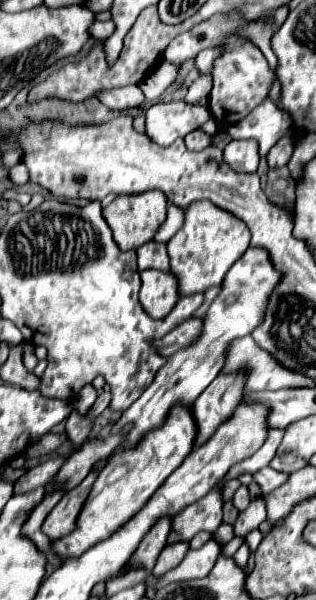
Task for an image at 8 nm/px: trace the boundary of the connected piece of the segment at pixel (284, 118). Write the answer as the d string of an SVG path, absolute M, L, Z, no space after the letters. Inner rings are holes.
M265 97L257 109L253 109L243 120L232 124L227 133L233 139L255 139L259 143L259 155L265 157L280 138L291 133L291 127L293 123L289 113L283 113L273 105L271 97Z

